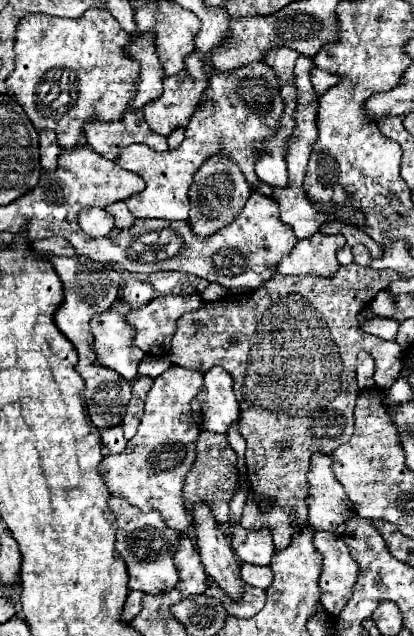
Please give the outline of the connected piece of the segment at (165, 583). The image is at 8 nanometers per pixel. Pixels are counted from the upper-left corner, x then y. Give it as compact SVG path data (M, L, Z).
M110 496L108 508L114 512L118 524L116 550L126 562L128 590L140 590L146 594L160 594L170 590L178 582L178 570L172 562L172 554L178 544L178 534L162 522L158 512L144 514L126 500L120 500L118 496Z

